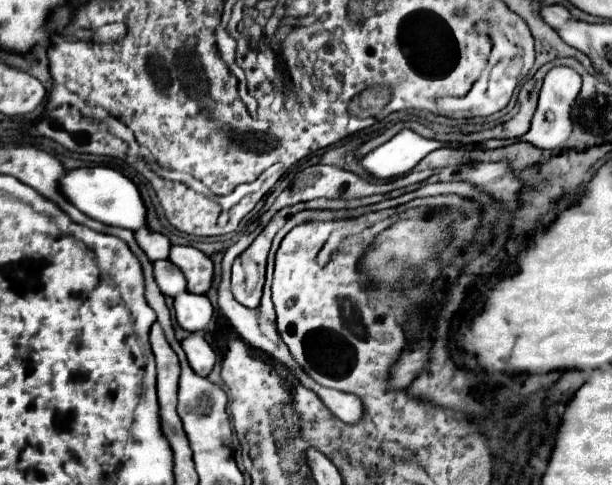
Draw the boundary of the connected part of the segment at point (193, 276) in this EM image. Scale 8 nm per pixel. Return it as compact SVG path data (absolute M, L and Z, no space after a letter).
M171 247L169 255L171 263L175 263L183 275L187 277L187 291L205 295L213 283L213 261L195 247Z

